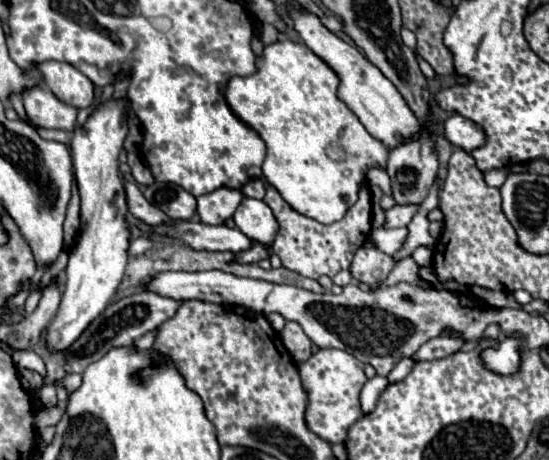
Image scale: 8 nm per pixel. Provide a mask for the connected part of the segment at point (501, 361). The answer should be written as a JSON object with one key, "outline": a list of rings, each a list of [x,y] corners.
{"outline":[[[519,332],[511,334],[511,336],[503,336],[499,340],[499,346],[489,346],[485,350],[481,350],[479,360],[483,362],[483,366],[495,374],[501,376],[513,376],[515,372],[519,372],[521,364],[523,364],[523,352],[527,350],[527,346],[523,344],[523,336],[519,336]]]}

